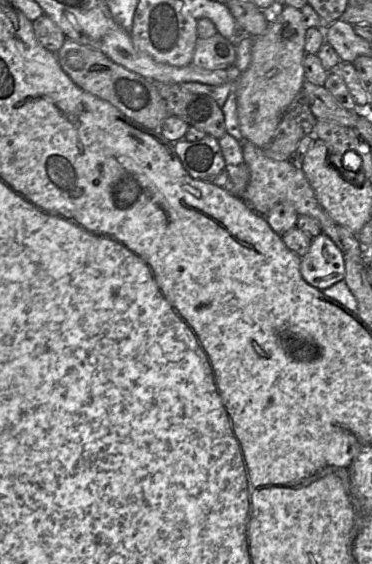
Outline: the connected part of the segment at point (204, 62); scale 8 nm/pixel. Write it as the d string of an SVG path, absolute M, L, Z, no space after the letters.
M217 32L207 39L198 38L191 63L207 70L227 69L235 65L236 54L235 45Z

